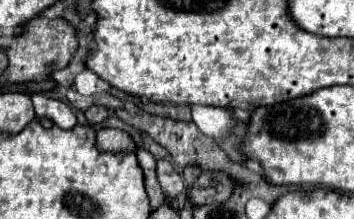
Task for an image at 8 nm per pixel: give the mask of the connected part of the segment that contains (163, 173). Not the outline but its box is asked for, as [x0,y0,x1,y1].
[158,160,184,200]

